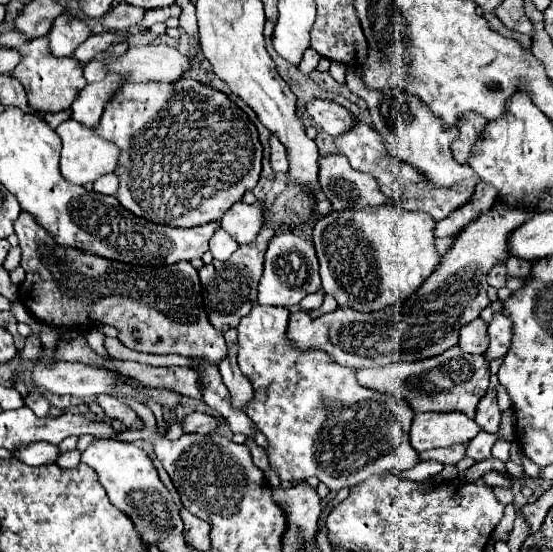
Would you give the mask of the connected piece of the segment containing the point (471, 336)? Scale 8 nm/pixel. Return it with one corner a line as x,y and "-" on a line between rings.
475,319
467,323
465,327
461,327
459,333
461,333
459,345
463,347
463,351
473,353
473,355
485,353
489,345
489,335
487,335
487,323
483,319

